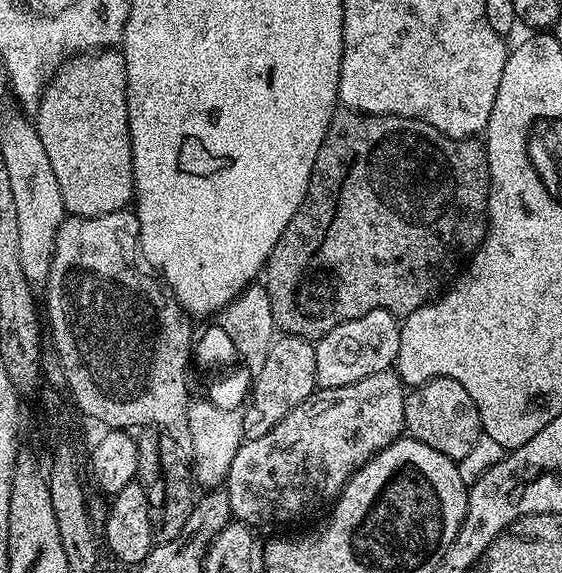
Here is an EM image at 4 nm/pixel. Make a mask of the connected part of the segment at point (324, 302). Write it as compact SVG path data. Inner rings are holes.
M336 111L321 142L321 150L311 171L311 181L305 190L305 198L301 206L297 206L297 214L289 218L289 226L285 226L281 238L277 238L277 246L273 246L265 265L265 287L275 319L274 327L288 336L318 338L333 330L333 326L341 326L341 322L361 318L361 314L369 314L369 310L380 308L392 312L396 318L402 318L431 303L444 291L448 281L460 271L461 265L470 260L471 255L479 249L479 244L487 233L488 202L489 162L482 139L454 140L452 136L441 134L433 126L408 116L370 116L368 112Z

